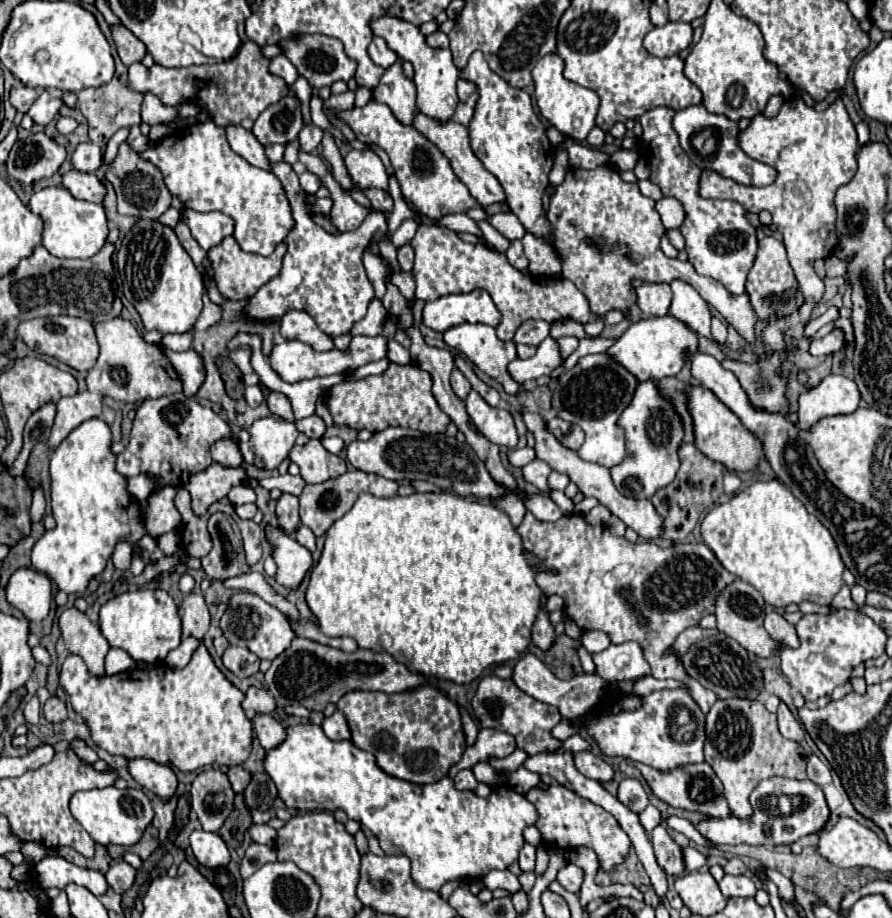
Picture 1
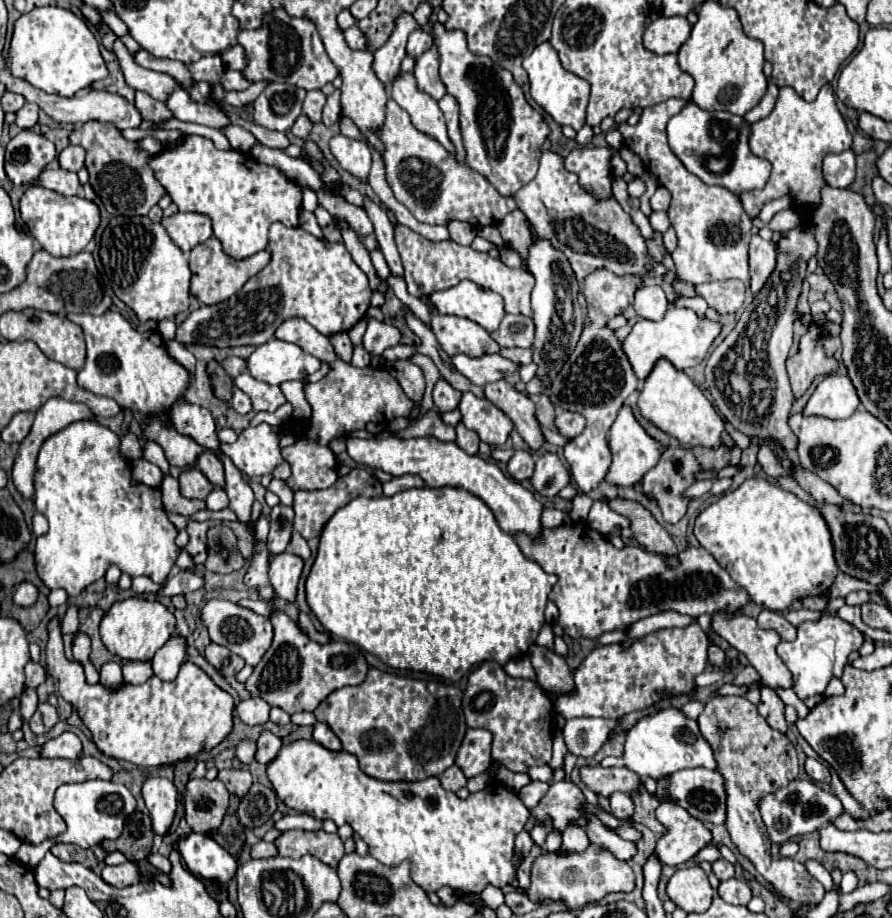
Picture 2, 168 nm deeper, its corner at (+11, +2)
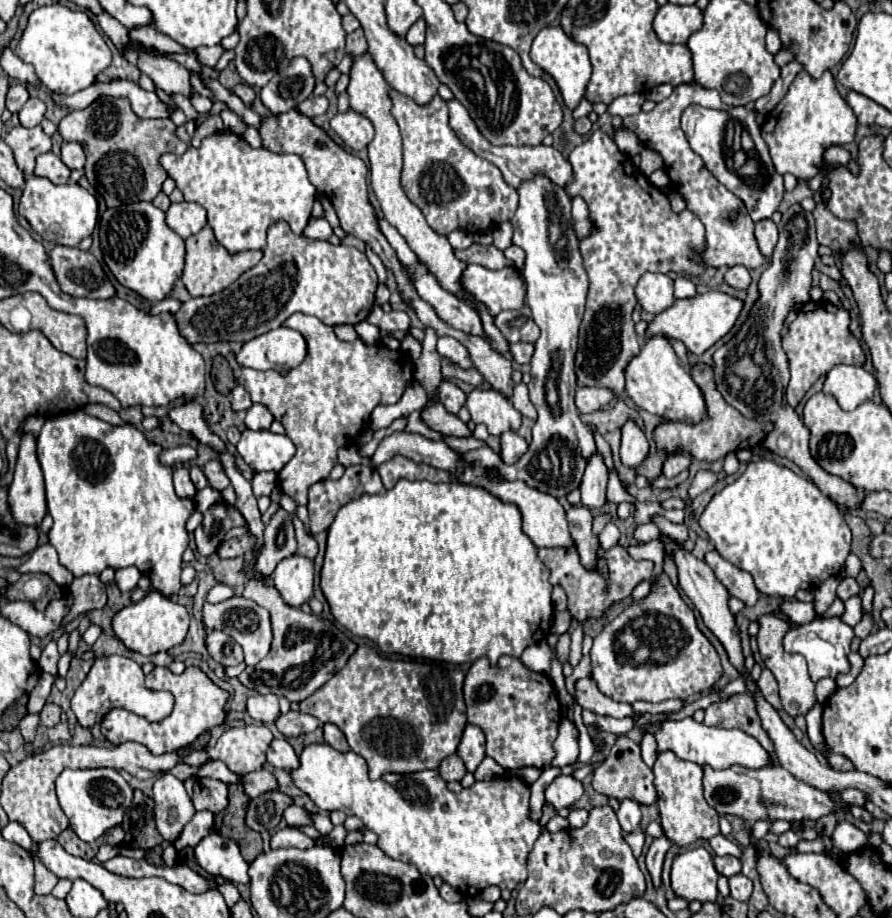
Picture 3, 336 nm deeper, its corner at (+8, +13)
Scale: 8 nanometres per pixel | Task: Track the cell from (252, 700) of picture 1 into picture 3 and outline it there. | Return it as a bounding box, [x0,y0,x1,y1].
[246,694,280,722]

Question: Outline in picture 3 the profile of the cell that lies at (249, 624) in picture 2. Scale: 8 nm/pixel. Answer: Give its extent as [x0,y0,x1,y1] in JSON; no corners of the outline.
[202,596,272,666]

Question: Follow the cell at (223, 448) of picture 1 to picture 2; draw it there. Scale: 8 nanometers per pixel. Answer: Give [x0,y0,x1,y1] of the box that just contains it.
[197,451,225,487]

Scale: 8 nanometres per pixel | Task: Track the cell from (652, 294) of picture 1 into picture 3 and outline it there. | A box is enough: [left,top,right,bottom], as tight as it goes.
[636,272,676,314]

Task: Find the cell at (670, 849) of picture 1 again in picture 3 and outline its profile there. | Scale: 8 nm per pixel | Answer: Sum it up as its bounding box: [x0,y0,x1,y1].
[654,752,718,846]

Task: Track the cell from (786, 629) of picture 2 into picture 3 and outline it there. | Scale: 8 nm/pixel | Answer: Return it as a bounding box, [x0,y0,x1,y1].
[780,600,816,624]

